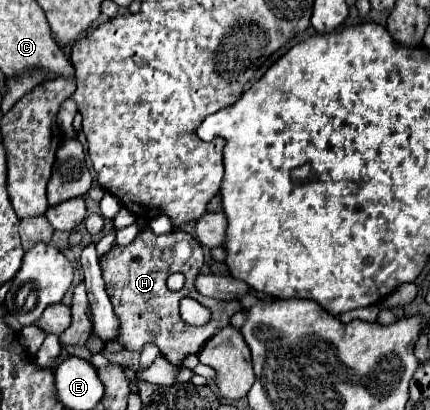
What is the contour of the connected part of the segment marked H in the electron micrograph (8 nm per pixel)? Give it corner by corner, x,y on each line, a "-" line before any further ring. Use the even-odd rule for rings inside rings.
142,229
130,245
114,247
108,253
104,253
100,257
100,267
104,273
108,297
114,305
114,313
120,323
118,335
114,341
120,343
126,351
142,351
146,345
156,345
160,349
160,353
174,365
180,365
184,361
184,357
188,357
188,355
200,353
204,343
220,327
226,327
230,323
230,317
242,309
240,301
218,301
218,299
210,299
210,297
196,293
194,281
200,275
202,265
204,265
204,255
202,255
200,243
184,231
176,231
170,235
156,235
156,233
152,233
152,229
-
178,241
186,241
194,253
184,265
164,261
164,251
168,247
174,247
-
172,273
182,273
186,277
186,283
180,291
170,291
166,287
166,279
-
182,297
198,299
202,305
210,307
212,321
204,327
186,325
178,313
178,303

